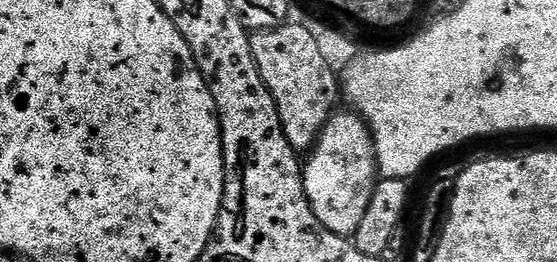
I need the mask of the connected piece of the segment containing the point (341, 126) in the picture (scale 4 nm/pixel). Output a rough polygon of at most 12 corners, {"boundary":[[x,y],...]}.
{"boundary":[[335,112],[302,169],[318,221],[355,236],[378,182],[371,132]]}

